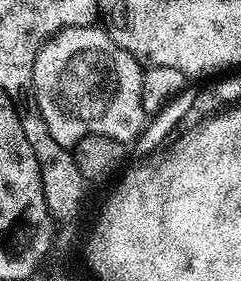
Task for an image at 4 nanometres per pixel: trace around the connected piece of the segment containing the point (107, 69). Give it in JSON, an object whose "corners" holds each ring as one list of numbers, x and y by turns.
{"corners":[[104,27,65,28,56,32,39,50,33,67,33,95,37,108,59,146,72,149,85,136,103,134,120,144,132,145,147,124,143,110,143,65,109,36]]}

